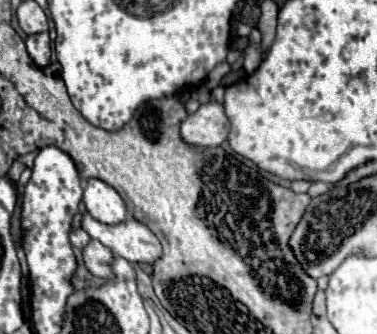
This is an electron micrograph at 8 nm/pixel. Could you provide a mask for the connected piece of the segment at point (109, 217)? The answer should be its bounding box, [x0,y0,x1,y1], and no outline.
[83,179,127,225]

